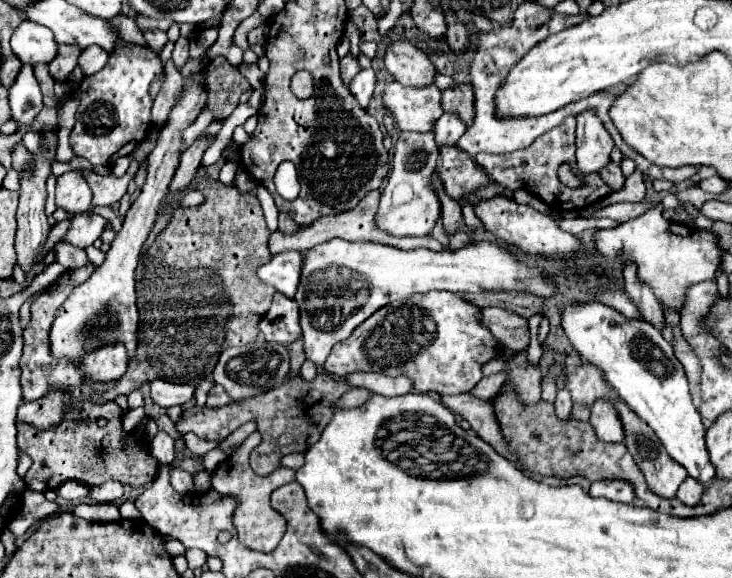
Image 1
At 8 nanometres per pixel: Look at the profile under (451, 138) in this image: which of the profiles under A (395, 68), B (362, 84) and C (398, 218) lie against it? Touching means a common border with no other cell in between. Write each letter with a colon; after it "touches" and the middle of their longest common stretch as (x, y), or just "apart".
A: apart
B: apart
C: touches (435, 141)

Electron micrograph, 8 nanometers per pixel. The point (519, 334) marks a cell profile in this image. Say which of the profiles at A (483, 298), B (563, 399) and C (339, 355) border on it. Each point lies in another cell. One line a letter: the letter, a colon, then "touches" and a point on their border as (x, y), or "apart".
A: touches (507, 310)
B: apart
C: touches (490, 330)

